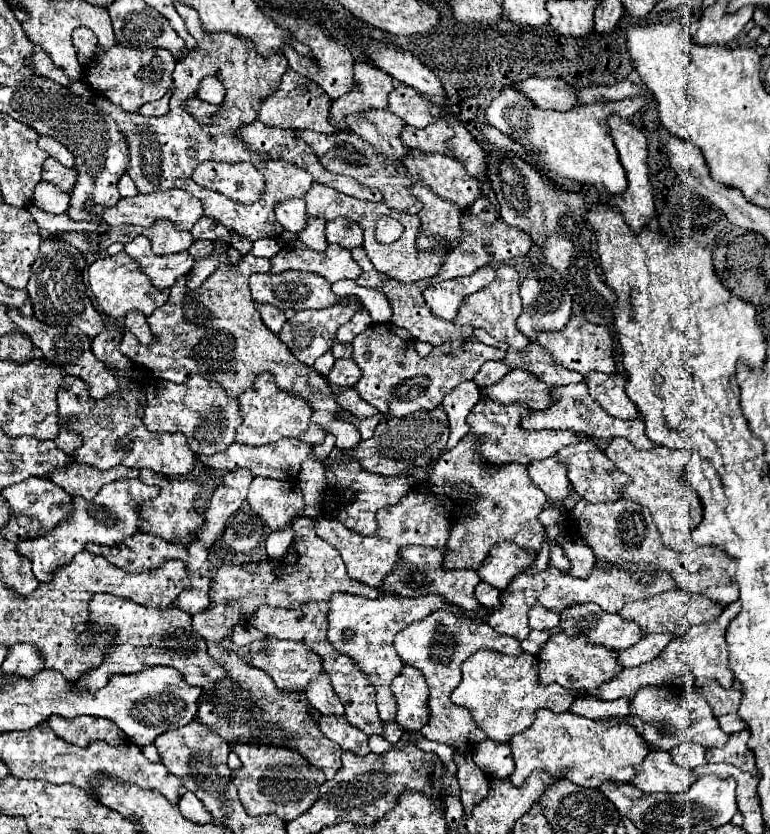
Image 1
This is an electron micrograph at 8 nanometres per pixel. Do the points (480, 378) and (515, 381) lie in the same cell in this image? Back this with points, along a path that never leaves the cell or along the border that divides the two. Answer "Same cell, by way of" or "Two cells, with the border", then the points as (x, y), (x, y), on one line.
Two cells, with the border (480, 390), (499, 383), (512, 369)

